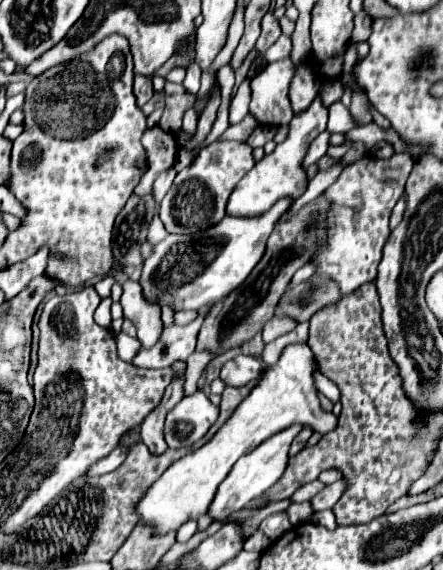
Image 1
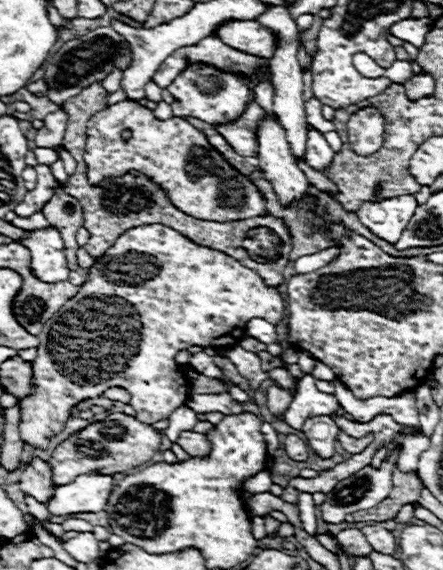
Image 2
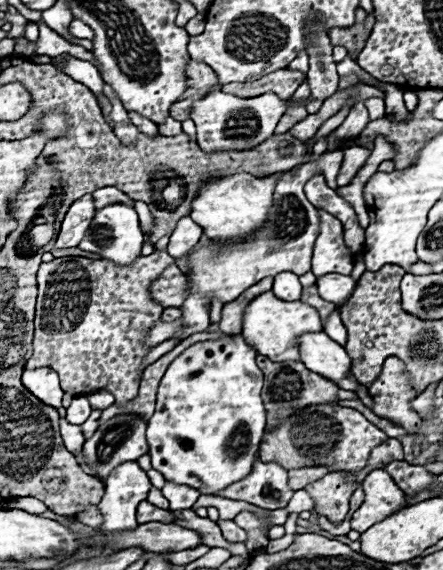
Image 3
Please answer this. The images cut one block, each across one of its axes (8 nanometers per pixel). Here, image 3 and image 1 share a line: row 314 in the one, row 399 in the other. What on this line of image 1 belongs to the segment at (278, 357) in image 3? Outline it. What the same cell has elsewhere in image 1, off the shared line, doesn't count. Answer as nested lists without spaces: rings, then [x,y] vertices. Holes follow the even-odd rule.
[[[288,344],[282,350],[278,362],[264,368],[258,384],[240,402],[240,406],[234,410],[228,422],[212,436],[212,440],[174,462],[162,474],[162,478],[158,478],[150,486],[150,490],[138,504],[138,514],[142,516],[142,522],[154,524],[154,528],[158,526],[158,532],[176,532],[186,520],[198,520],[202,514],[208,512],[208,506],[214,500],[220,482],[228,476],[236,460],[252,452],[266,438],[282,432],[290,424],[308,424],[312,430],[320,434],[330,432],[336,426],[338,418],[330,412],[324,412],[320,408],[320,402],[314,400],[318,398],[318,390],[312,384],[316,370],[318,362],[308,344]]]

